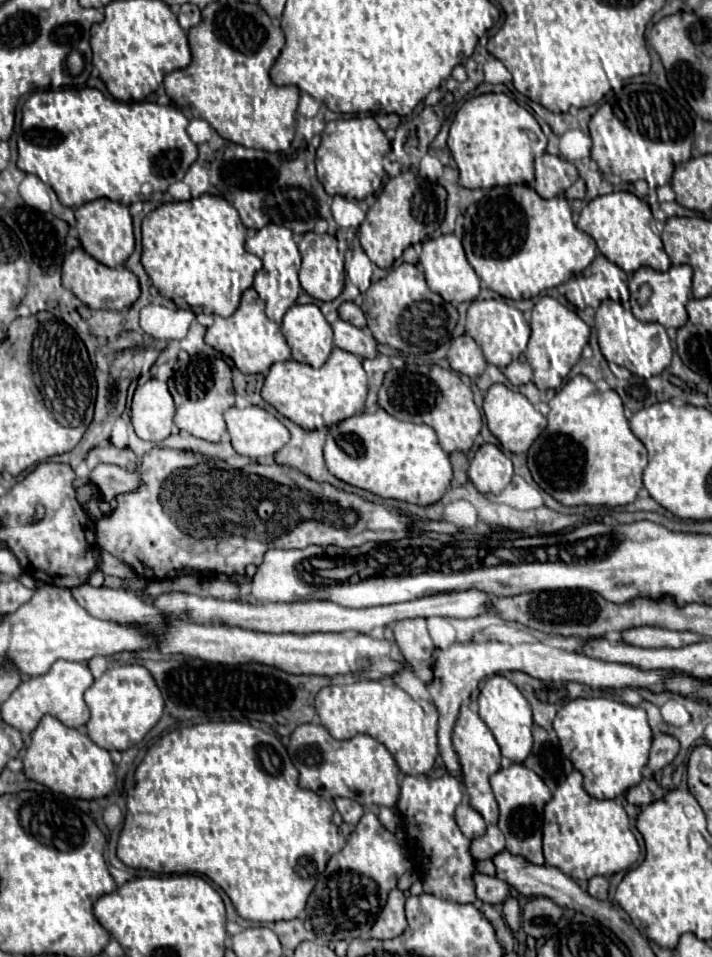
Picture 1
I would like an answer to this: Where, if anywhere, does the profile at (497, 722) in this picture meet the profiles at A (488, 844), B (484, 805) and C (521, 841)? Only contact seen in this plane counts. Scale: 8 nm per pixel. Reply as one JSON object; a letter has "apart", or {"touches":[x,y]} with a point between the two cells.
{"A":"apart","B":{"touches":[491,733]},"C":{"touches":[515,762]}}

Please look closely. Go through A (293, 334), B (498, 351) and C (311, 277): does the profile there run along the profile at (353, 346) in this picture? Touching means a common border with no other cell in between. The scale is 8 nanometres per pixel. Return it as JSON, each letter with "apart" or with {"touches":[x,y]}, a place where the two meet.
{"A":{"touches":[332,335]},"B":"apart","C":"apart"}

